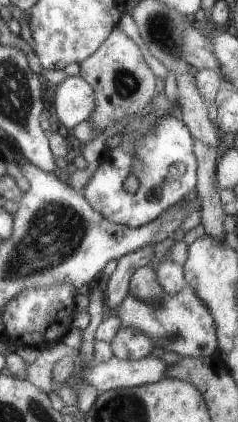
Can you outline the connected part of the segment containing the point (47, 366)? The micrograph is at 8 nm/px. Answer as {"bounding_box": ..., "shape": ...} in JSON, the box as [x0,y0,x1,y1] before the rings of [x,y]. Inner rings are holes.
{"bounding_box":[25,342,80,393],"shape":[[[61,342],[59,345],[53,345],[51,349],[43,350],[32,364],[27,365],[27,376],[25,379],[38,386],[39,389],[43,389],[46,393],[50,393],[57,386],[52,376],[55,363],[61,357],[75,357],[77,353],[80,353],[79,349],[69,349],[67,345]]]}

